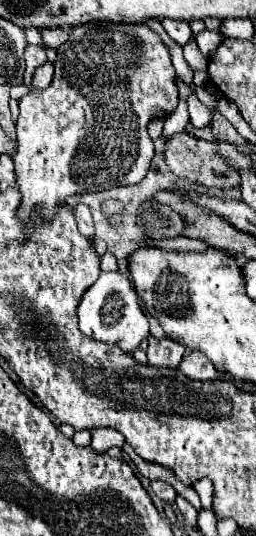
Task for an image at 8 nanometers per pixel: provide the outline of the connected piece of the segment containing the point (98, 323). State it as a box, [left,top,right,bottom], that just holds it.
[78,273,150,353]

